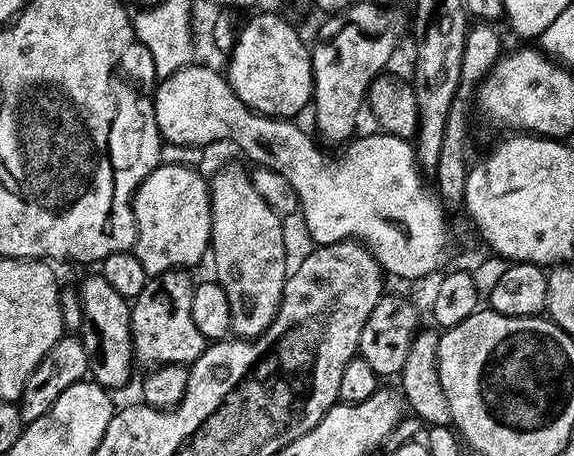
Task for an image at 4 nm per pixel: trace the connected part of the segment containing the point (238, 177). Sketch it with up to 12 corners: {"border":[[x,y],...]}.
{"border":[[236,164],[211,177],[231,335],[261,336],[290,271],[281,217]]}

